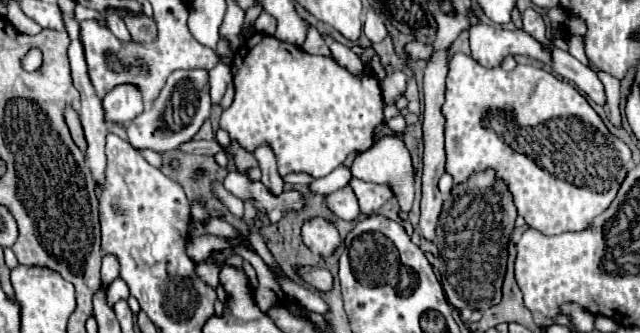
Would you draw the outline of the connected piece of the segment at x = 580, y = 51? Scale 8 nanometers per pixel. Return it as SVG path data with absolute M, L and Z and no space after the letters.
M571 35L569 38L569 53L581 63L587 63L587 66L589 66L590 62L584 52L584 40L582 37Z

